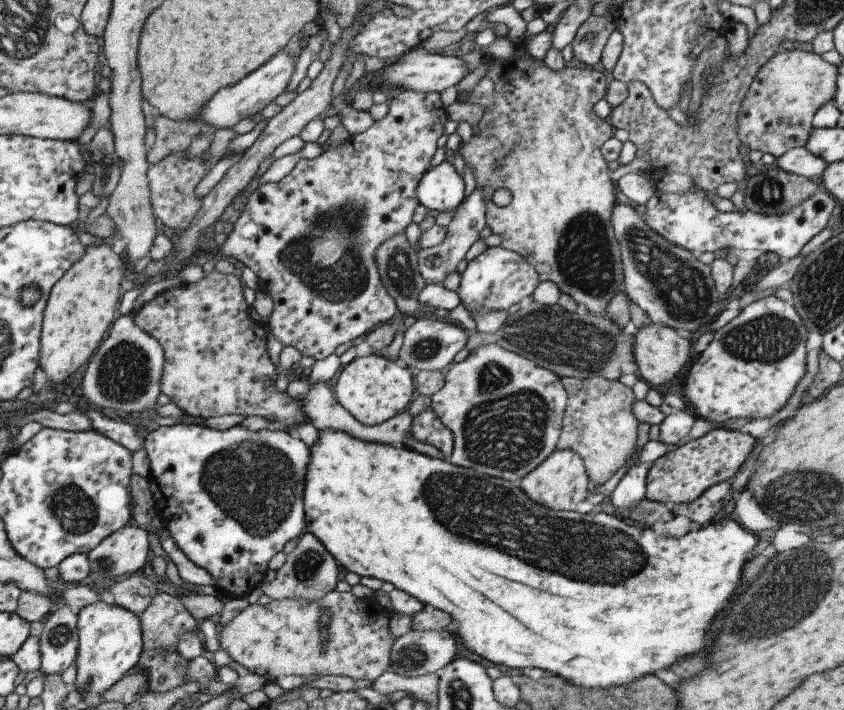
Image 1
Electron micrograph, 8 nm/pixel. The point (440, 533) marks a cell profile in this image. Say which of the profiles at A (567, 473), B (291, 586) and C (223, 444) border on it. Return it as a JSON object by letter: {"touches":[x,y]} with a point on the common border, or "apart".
{"A":{"touches":[537,503]},"B":{"touches":[322,545]},"C":{"touches":[302,489]}}

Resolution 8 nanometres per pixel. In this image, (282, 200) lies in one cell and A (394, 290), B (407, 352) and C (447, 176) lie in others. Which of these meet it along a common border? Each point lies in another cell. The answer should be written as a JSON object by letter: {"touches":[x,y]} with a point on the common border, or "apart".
{"A":{"touches":[377,271]},"B":"apart","C":{"touches":[416,185]}}

